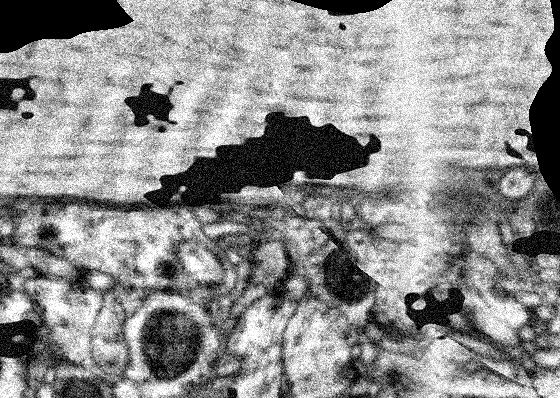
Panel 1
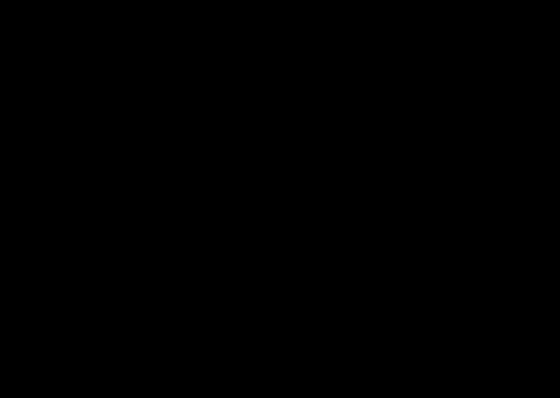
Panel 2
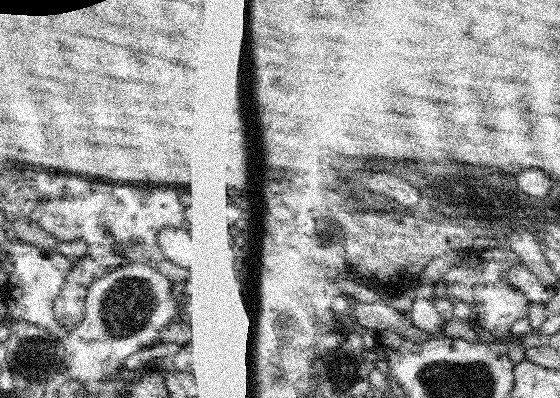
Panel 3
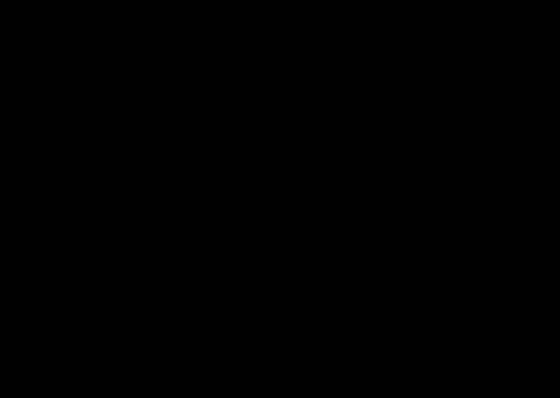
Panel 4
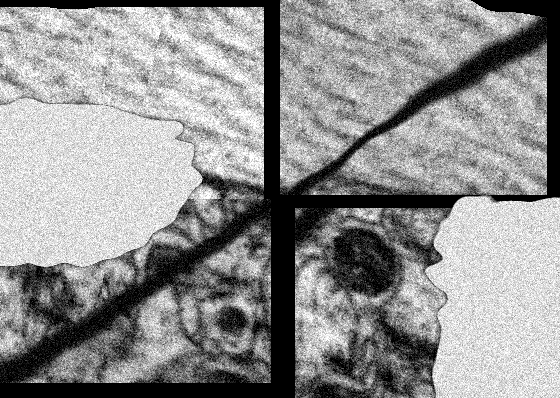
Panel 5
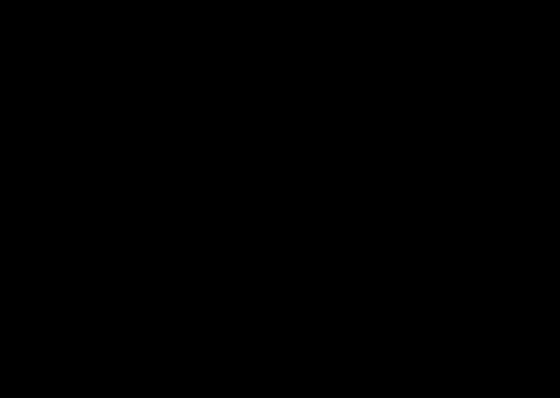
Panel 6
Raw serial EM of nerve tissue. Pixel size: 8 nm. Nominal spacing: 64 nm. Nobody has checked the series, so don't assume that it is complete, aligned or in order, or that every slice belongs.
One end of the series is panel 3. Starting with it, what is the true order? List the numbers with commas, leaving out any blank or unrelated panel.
3, 1, 5

